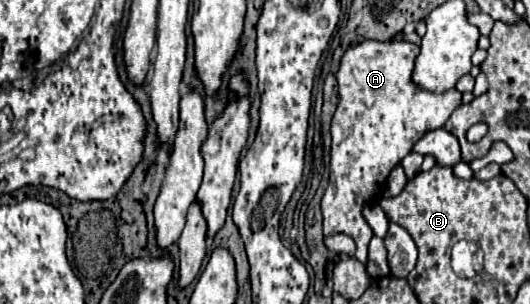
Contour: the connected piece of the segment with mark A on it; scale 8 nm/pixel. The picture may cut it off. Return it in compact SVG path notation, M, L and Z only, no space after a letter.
M363 41L345 51L339 71L337 71L337 85L339 85L339 105L333 115L331 123L331 163L329 163L329 187L321 201L323 211L323 233L325 237L335 233L345 233L355 239L357 253L355 257L365 263L367 261L367 245L373 237L371 227L361 215L361 207L367 201L375 201L387 189L387 177L395 165L403 161L403 157L413 149L413 145L429 131L439 129L451 117L451 113L461 105L461 93L457 89L449 89L447 93L431 93L419 89L413 79L415 57L419 55L419 47L407 41Z

